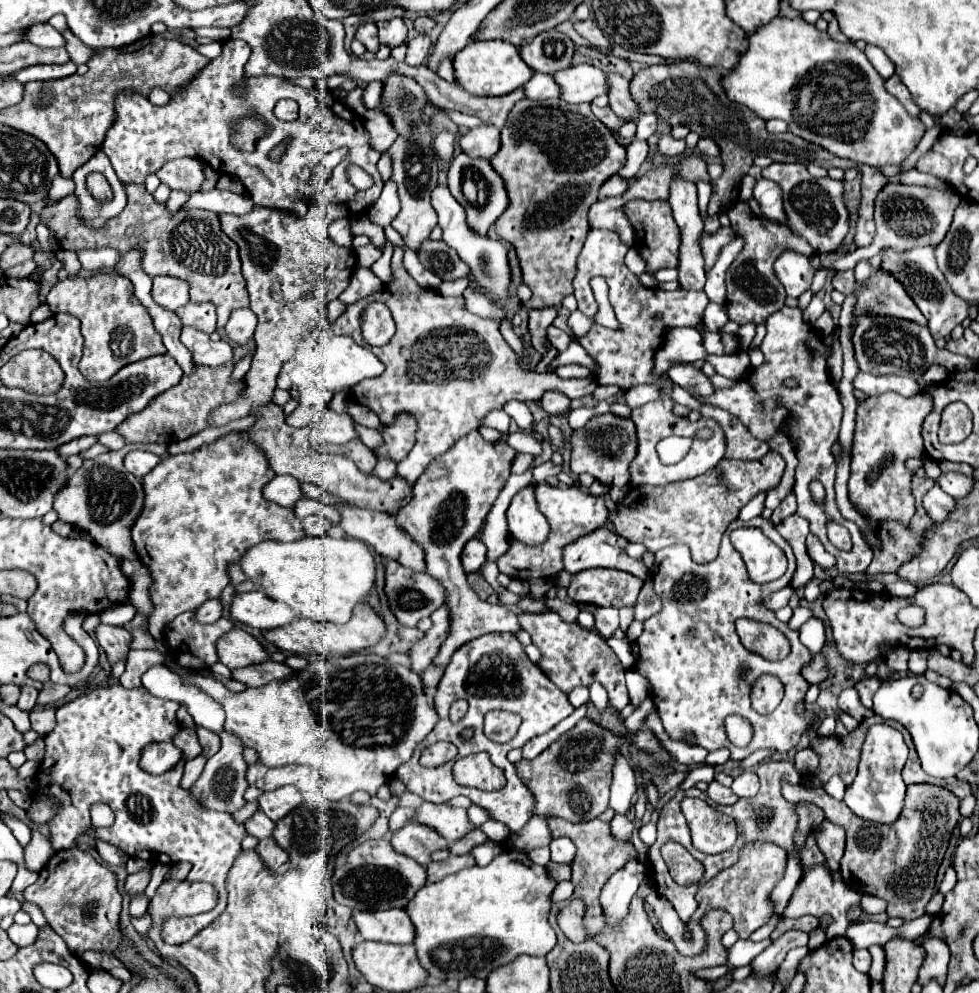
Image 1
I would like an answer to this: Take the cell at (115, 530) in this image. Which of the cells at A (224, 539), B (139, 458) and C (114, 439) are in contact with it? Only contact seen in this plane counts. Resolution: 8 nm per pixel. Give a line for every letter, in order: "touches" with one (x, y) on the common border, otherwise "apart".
A: touches (136, 518)
B: touches (137, 449)
C: touches (116, 449)

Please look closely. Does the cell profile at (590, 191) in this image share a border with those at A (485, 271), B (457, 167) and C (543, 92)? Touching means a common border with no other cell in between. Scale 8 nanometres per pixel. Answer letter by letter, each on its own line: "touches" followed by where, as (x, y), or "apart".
A: touches (503, 240)
B: touches (503, 186)
C: touches (542, 100)

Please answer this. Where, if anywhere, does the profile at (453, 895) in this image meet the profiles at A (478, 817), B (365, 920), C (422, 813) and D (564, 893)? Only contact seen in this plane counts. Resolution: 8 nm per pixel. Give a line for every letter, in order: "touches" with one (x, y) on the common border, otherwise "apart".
A: apart
B: touches (412, 923)
C: apart
D: touches (551, 893)

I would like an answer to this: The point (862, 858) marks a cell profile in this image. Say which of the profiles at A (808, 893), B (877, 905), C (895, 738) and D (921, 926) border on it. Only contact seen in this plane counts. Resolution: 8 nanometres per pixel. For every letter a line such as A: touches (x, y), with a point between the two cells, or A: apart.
A: touches (852, 887)
B: touches (878, 897)
C: touches (875, 821)
D: touches (915, 918)

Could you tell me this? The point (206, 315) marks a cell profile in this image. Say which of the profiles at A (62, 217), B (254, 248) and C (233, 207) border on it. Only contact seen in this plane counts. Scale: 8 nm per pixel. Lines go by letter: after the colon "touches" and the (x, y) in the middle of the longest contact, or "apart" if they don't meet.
A: touches (214, 308)
B: apart
C: apart

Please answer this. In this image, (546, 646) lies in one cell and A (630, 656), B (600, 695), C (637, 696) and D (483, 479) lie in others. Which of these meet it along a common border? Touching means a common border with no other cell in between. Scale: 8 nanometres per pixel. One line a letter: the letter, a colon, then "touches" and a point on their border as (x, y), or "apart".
A: touches (615, 655)
B: touches (603, 688)
C: touches (626, 687)
D: touches (518, 622)

